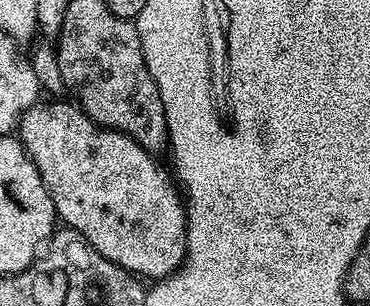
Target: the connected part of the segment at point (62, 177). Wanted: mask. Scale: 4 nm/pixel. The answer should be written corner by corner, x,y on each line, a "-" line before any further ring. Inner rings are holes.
55,99
50,102
52,105
37,103
23,114
17,130
53,199
58,220
66,228
76,229
94,252
140,279
171,276
187,254
187,210
172,174
168,170
167,174
153,154
132,137
116,129
104,129
78,105
65,102

